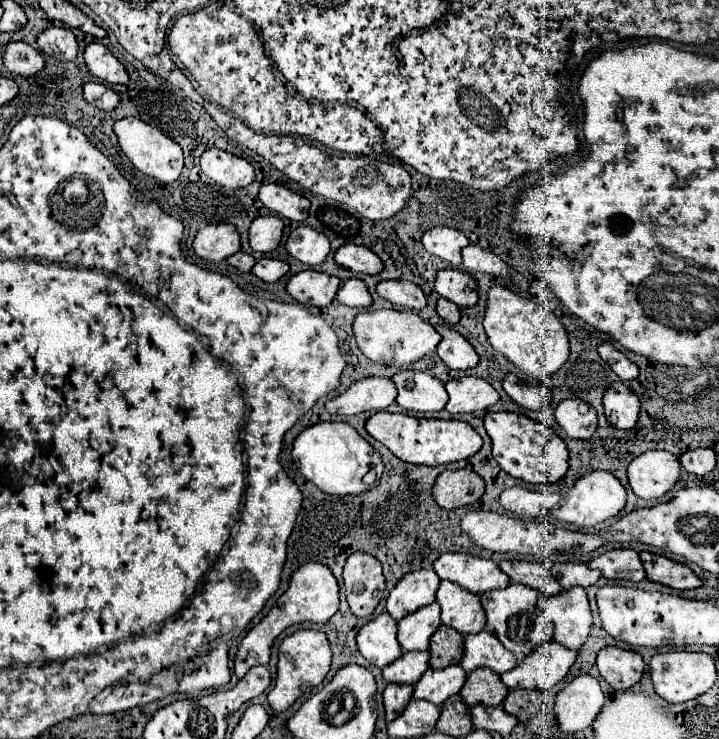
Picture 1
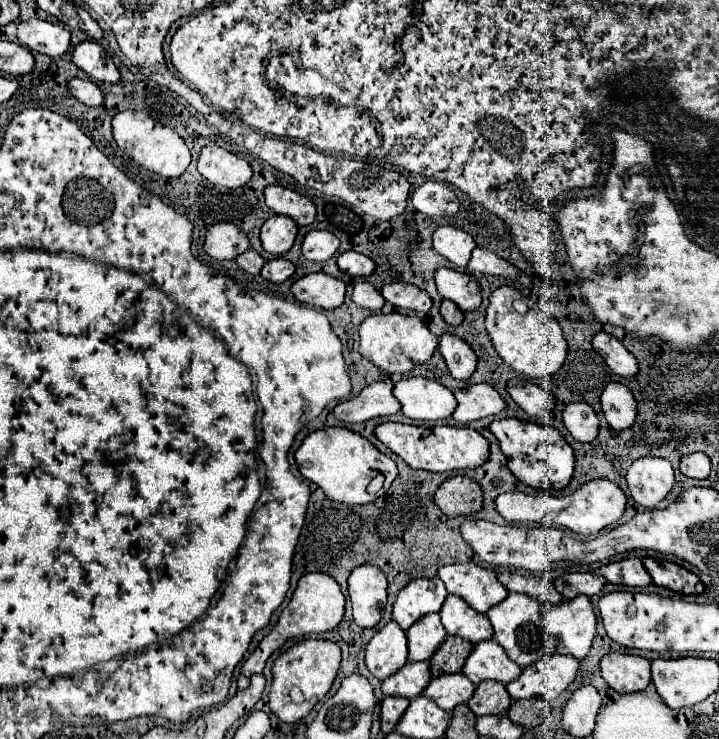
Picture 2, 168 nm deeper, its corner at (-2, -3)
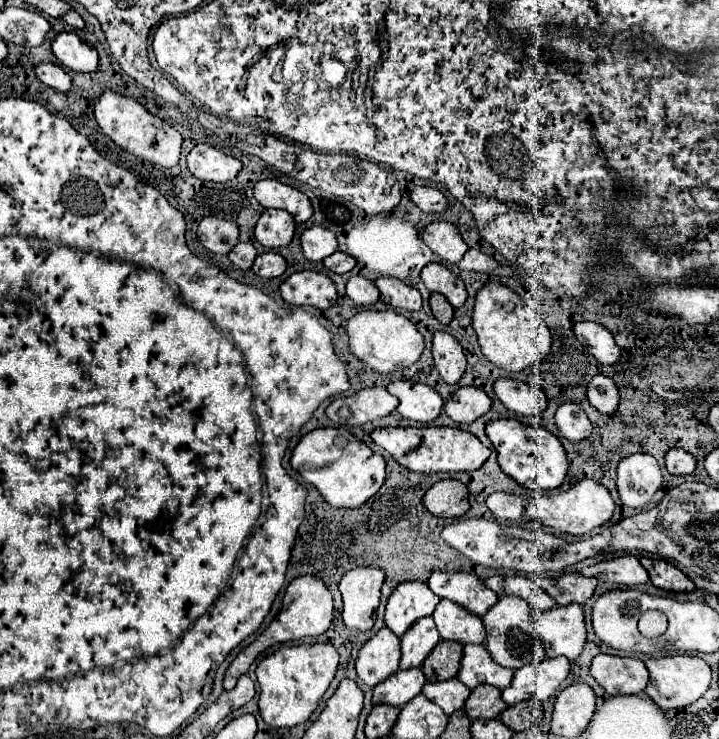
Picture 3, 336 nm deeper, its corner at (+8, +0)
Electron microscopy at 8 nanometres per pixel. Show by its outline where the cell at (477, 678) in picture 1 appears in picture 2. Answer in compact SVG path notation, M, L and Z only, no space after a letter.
M482 681L476 687L474 697L468 701L468 707L474 715L502 715L510 709L512 697L508 695L506 687L496 681Z

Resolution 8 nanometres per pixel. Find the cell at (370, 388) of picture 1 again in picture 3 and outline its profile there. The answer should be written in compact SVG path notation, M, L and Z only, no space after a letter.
M372 386L348 398L336 398L326 408L332 422L340 426L360 426L376 418L384 418L398 406L396 396L388 394L384 386Z

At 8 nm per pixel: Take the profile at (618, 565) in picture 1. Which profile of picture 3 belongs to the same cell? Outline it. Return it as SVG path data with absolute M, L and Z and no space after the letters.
M620 556L608 562L598 562L594 566L584 568L582 574L620 586L638 586L648 582L648 572L642 568L636 556Z

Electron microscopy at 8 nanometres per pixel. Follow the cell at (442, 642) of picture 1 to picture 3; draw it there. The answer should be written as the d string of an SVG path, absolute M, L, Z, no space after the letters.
M440 640L424 660L422 672L428 682L454 678L460 668L460 658L462 658L462 644Z

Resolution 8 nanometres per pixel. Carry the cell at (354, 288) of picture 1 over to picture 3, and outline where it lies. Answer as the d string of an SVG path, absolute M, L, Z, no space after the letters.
M352 276L346 284L346 294L356 306L372 306L378 300L378 290L374 284L362 276Z

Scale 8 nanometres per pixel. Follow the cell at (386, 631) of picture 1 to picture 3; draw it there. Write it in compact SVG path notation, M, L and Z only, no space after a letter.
M384 626L360 648L356 660L358 678L368 686L376 686L398 670L398 660L400 638Z

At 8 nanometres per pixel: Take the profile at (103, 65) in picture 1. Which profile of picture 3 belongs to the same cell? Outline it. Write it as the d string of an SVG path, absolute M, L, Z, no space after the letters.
M62 32L52 42L54 56L74 72L96 72L98 52L82 42L74 32Z

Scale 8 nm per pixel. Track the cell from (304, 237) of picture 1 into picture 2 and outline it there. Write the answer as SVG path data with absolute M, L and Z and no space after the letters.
M316 229L304 237L302 253L310 261L328 261L330 257L336 255L338 247L340 247L340 239L334 233Z

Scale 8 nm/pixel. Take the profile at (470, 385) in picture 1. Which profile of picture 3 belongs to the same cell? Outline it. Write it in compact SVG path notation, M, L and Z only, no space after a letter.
M462 386L444 404L446 414L458 424L470 424L482 414L486 414L492 406L488 394L476 386Z

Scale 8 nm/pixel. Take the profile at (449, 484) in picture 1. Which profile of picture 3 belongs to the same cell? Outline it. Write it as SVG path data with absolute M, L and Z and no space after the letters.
M448 478L430 486L424 494L424 506L440 518L460 518L468 512L468 488L460 480Z

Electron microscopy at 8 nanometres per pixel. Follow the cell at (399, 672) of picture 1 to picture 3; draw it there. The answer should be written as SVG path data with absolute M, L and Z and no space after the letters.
M408 668L398 670L384 682L374 686L374 704L392 704L402 706L408 700L412 700L416 694L422 692L422 686L426 684L426 678L420 668Z

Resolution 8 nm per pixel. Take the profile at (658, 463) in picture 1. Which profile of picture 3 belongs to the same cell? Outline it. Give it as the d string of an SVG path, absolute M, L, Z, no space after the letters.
M632 454L618 464L620 500L630 508L644 508L662 486L662 472L654 456Z

